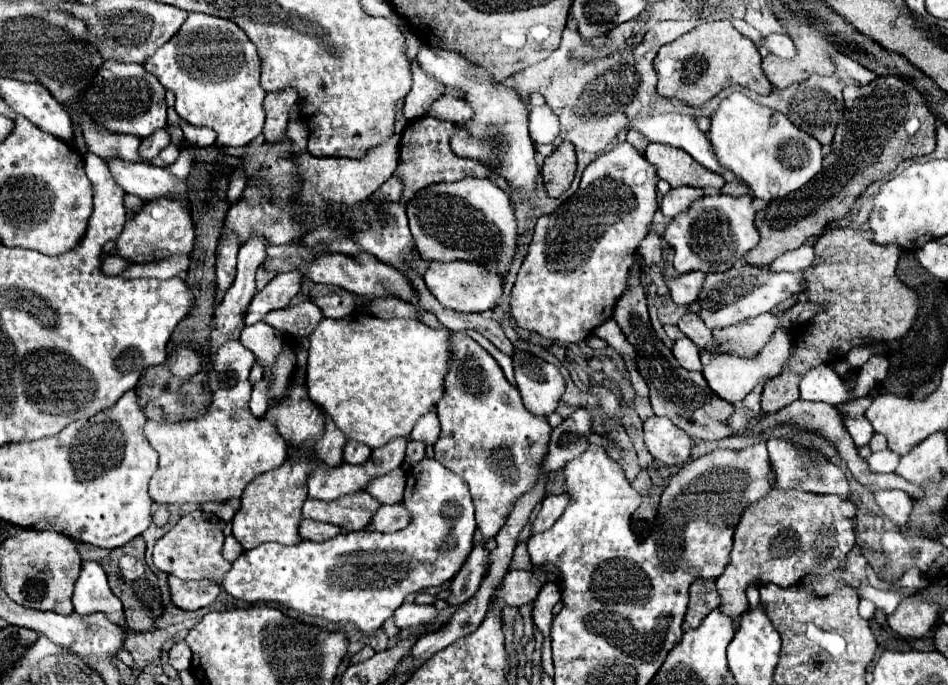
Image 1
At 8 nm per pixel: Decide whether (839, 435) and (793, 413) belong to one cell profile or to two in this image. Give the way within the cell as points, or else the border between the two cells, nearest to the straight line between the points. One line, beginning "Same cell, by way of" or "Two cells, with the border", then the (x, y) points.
Same cell, by way of (816, 422)

